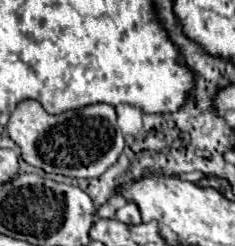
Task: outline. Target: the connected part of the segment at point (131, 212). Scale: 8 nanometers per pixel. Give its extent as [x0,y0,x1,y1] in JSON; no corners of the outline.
[117,202,141,224]

